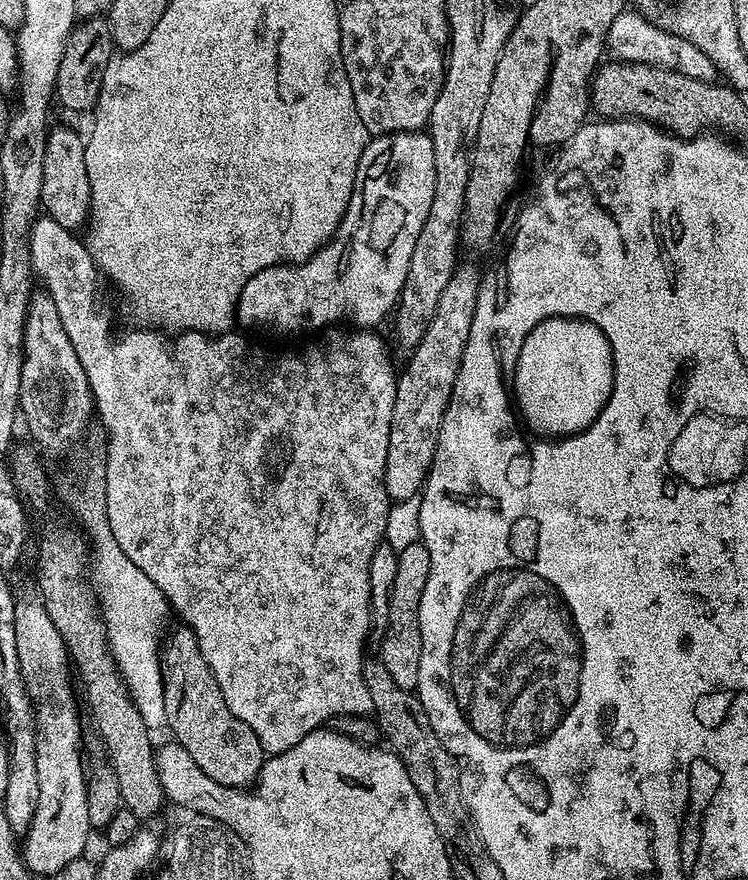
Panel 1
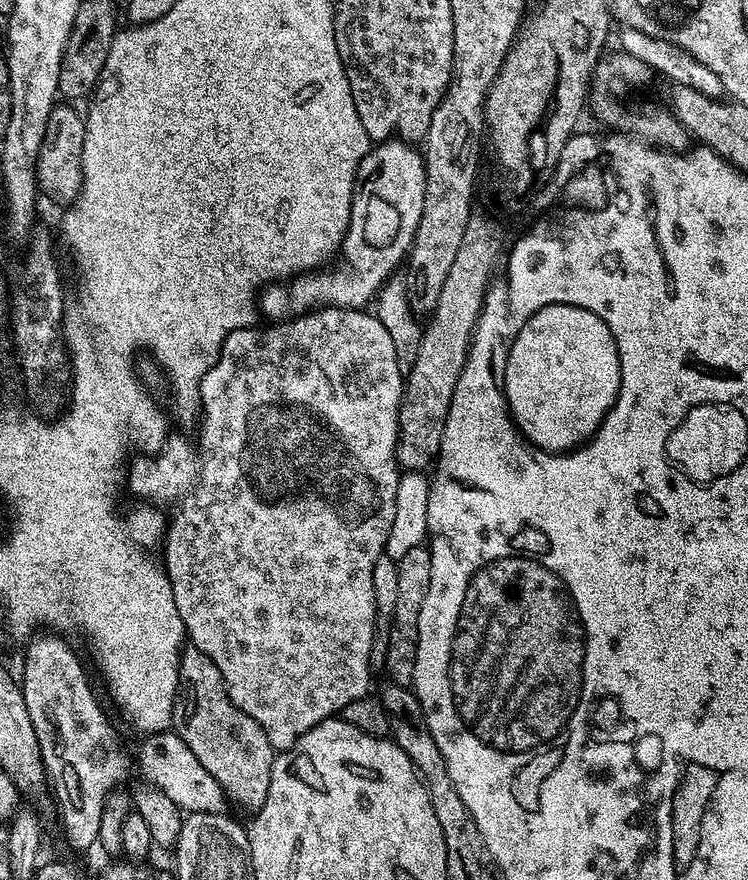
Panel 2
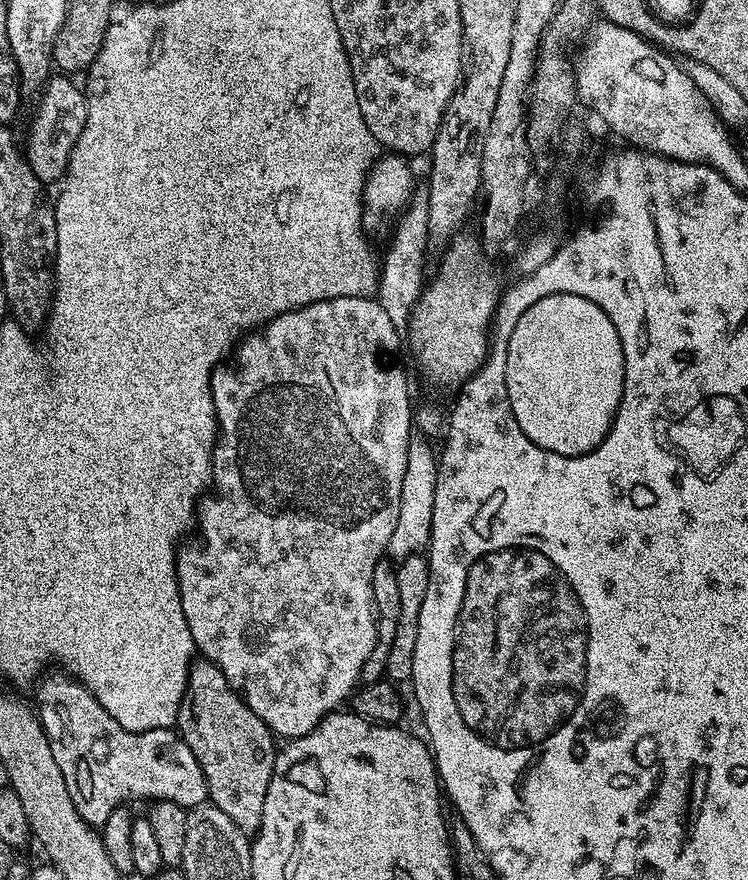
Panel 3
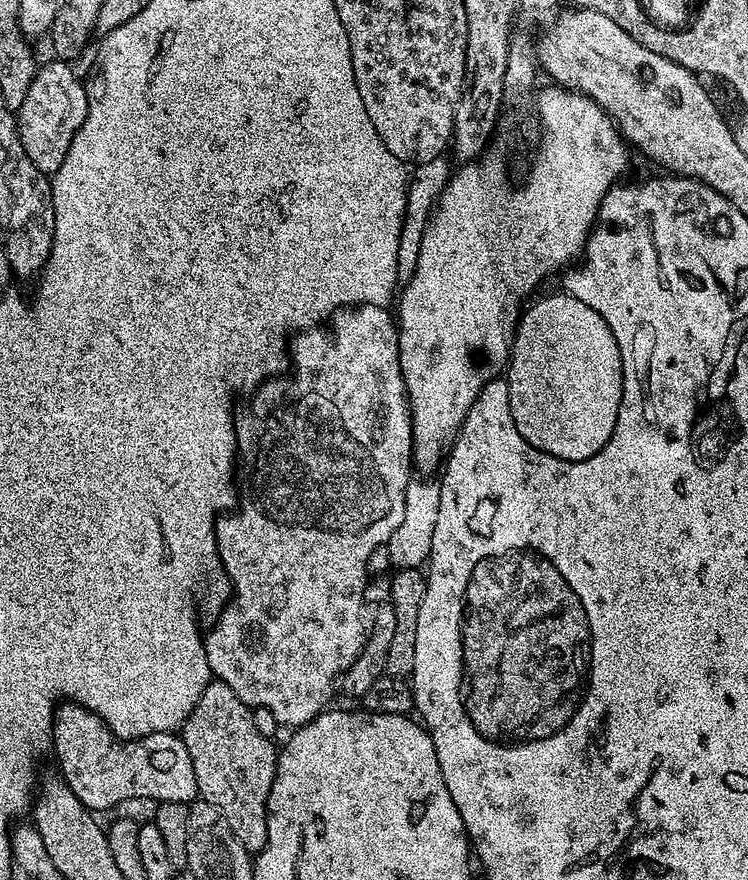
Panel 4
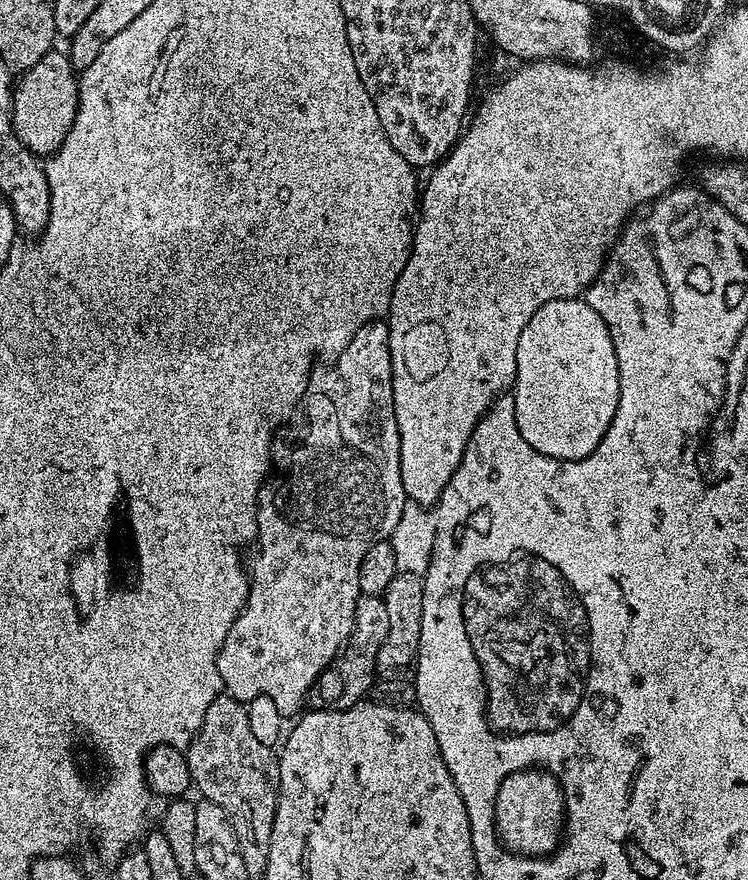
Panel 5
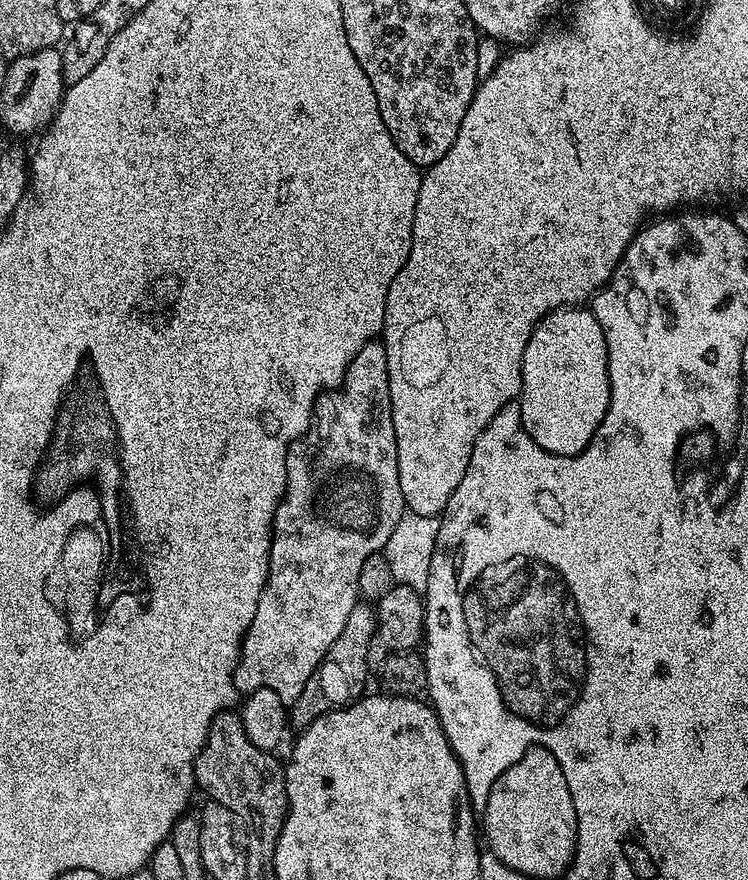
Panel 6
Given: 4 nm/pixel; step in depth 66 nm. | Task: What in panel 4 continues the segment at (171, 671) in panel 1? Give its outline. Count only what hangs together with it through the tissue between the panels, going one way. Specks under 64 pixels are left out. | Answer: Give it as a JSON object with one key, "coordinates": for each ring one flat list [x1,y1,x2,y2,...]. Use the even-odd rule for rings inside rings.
{"coordinates":[[214,678,184,723,182,739,194,762,197,793,223,814,249,854,259,854,268,841,268,799,276,777,278,748,254,726,252,713,226,682]]}

